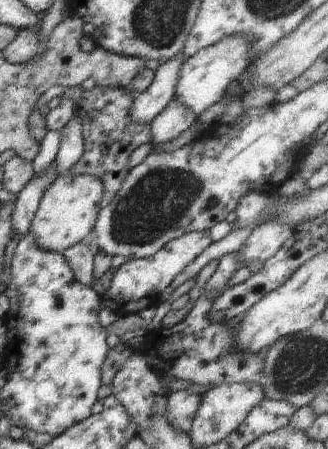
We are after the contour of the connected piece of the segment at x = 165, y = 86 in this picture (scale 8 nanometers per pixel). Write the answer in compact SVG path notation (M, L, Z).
M180 53L170 60L161 61L148 90L136 94L131 106L131 121L150 125L151 120L173 100L180 69L187 58Z

